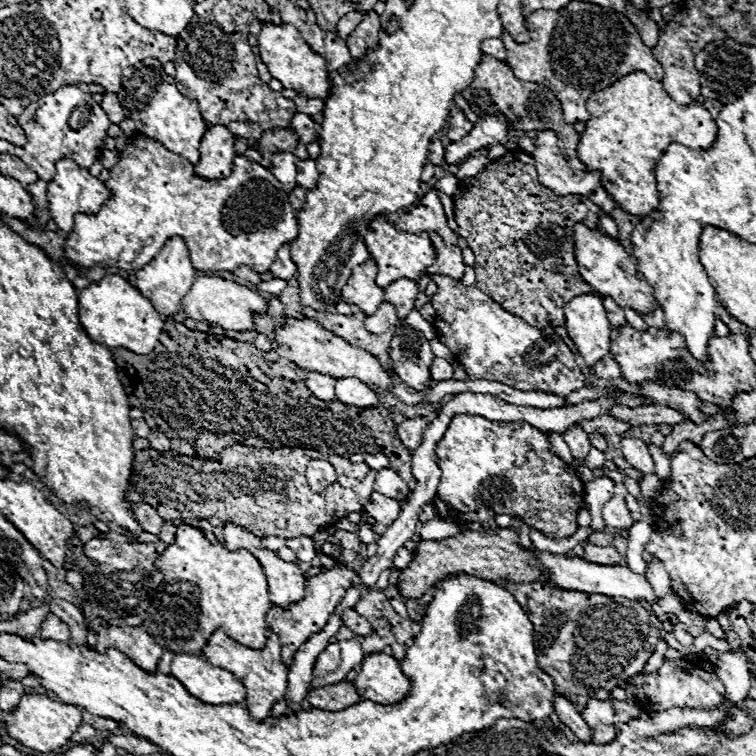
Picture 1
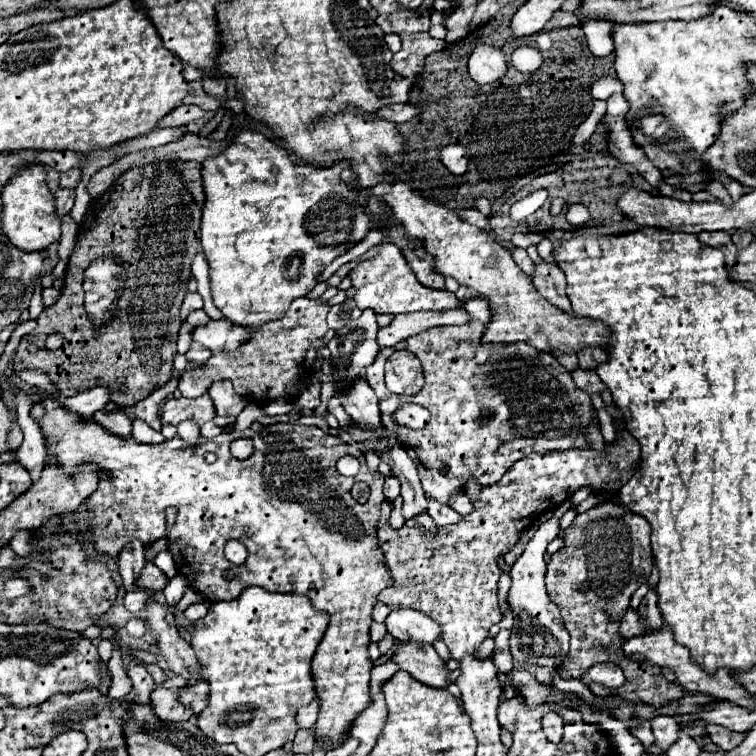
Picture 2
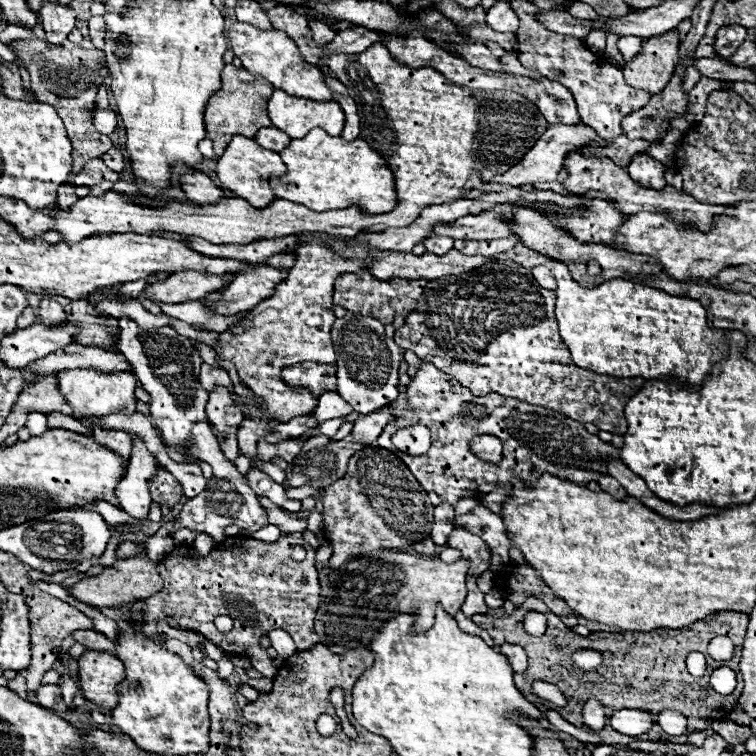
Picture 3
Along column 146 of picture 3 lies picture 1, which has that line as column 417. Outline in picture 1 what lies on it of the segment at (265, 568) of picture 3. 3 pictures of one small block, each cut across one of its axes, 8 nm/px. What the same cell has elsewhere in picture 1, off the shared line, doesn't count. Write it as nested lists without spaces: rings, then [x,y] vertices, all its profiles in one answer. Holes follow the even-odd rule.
[[[402,598],[402,602],[406,604],[406,608],[408,608],[408,616],[414,620],[414,622],[418,622],[422,616],[424,616],[424,600],[422,598]]]

